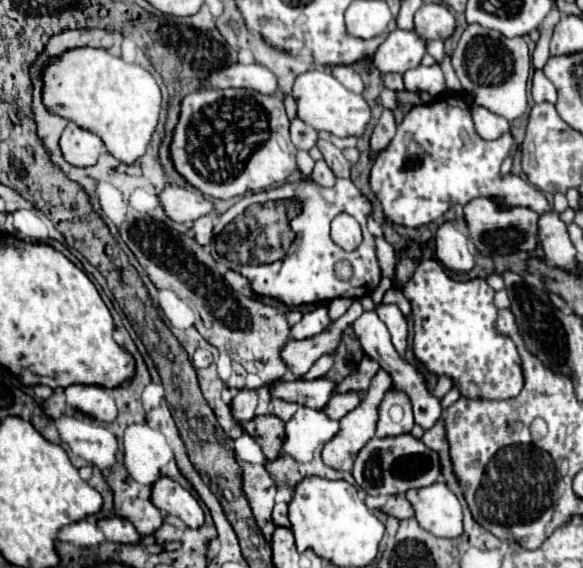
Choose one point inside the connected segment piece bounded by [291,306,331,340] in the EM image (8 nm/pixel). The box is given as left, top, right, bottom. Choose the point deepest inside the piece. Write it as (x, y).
(313, 322)

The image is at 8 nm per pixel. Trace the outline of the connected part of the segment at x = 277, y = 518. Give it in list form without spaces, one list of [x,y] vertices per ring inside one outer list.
[[[279,502],[273,508],[273,522],[275,526],[289,526],[289,518],[287,518],[287,502]]]

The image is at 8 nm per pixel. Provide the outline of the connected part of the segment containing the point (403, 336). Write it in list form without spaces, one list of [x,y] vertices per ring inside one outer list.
[[[391,304],[391,306],[377,306],[377,314],[381,318],[381,322],[387,326],[393,346],[397,348],[399,354],[405,354],[405,346],[407,346],[407,318],[405,314],[399,310],[399,306]]]

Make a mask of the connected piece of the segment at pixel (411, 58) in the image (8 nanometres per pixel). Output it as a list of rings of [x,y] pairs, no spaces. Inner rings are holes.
[[[395,30],[379,46],[379,50],[373,56],[373,62],[383,74],[387,72],[403,74],[409,68],[419,66],[425,52],[427,52],[427,42],[415,30],[411,32]]]

